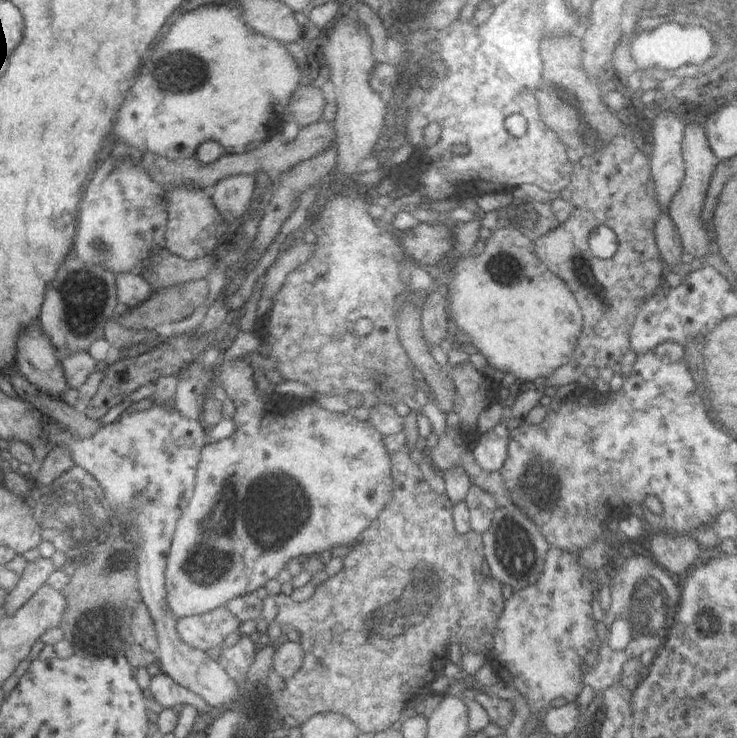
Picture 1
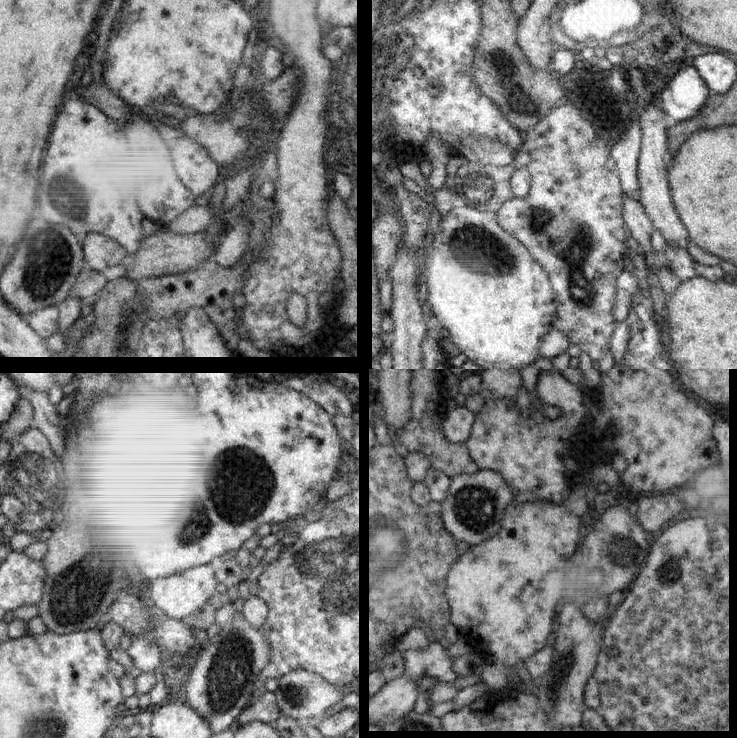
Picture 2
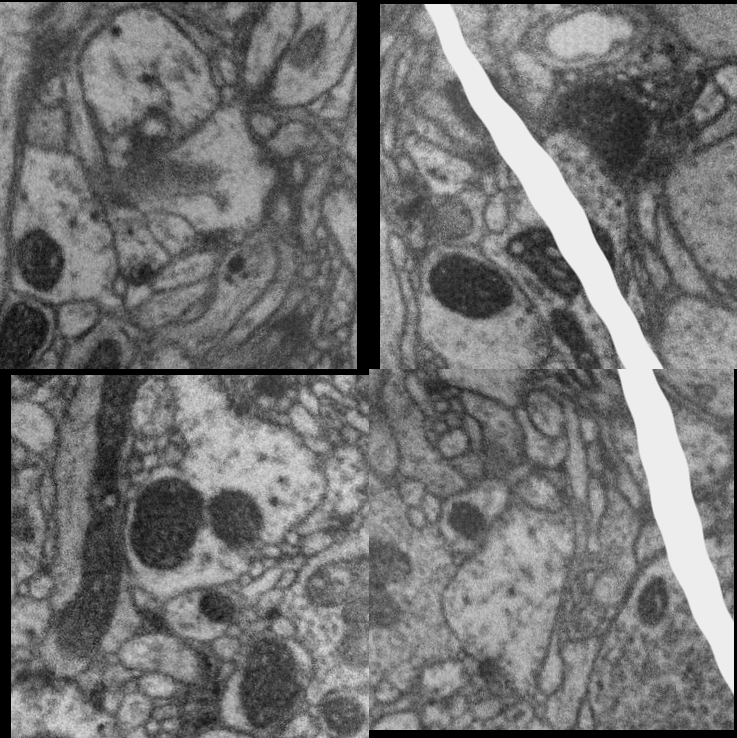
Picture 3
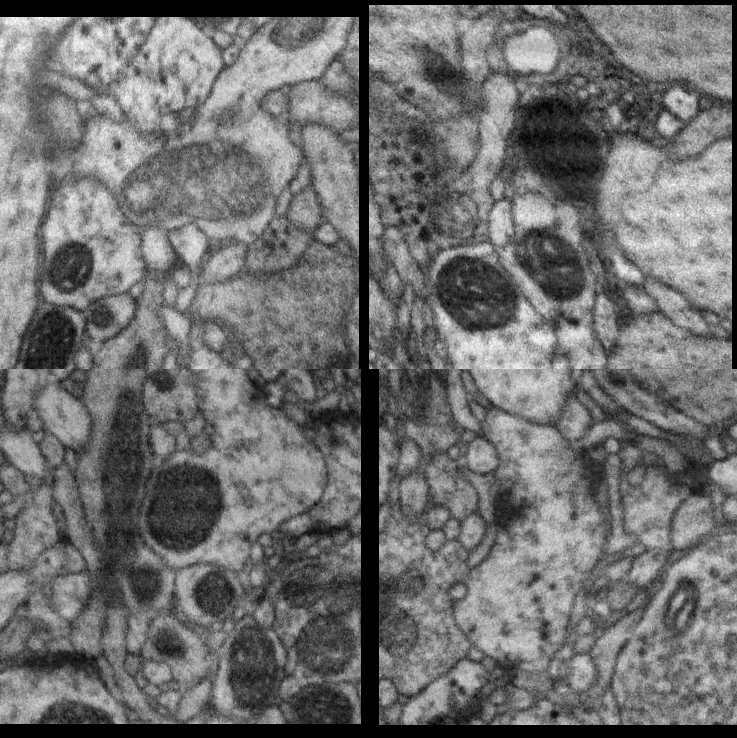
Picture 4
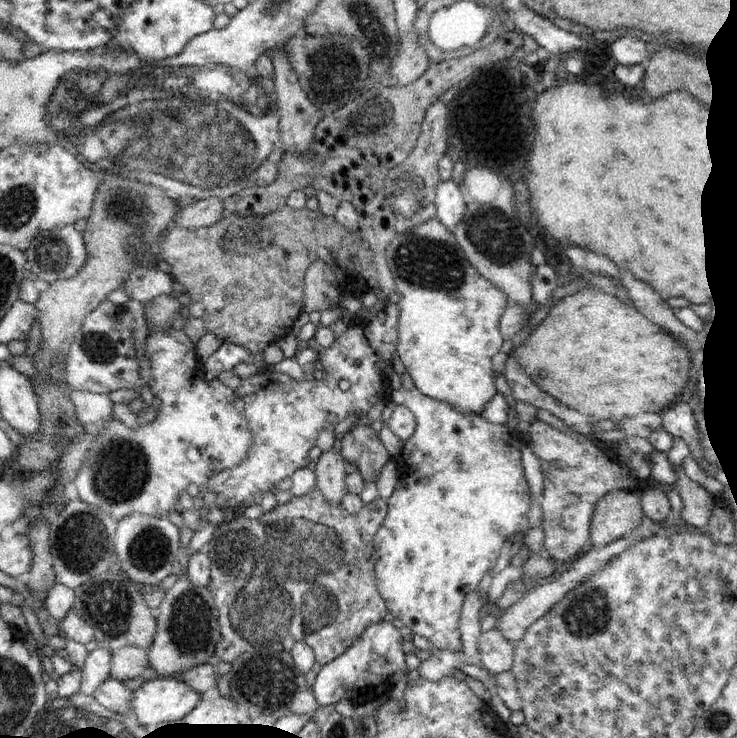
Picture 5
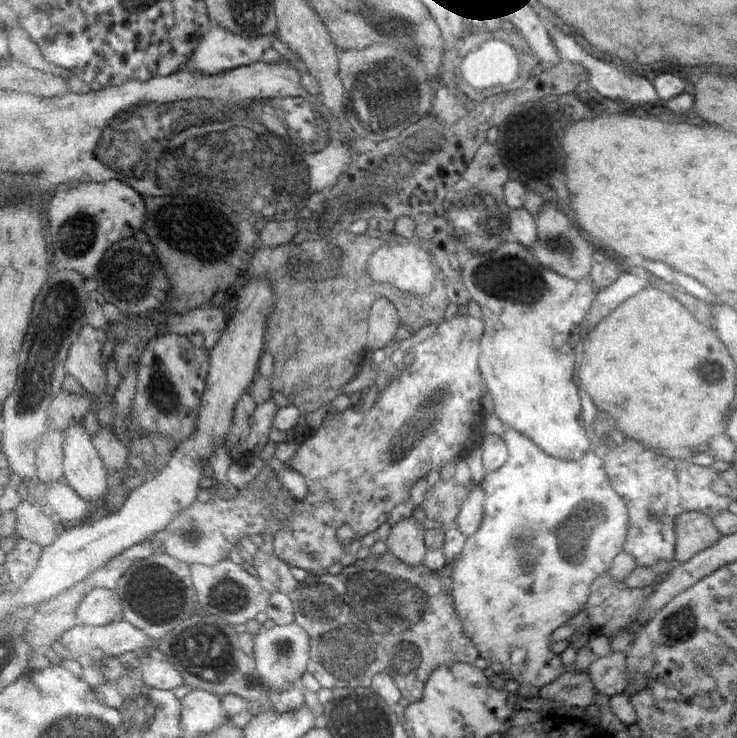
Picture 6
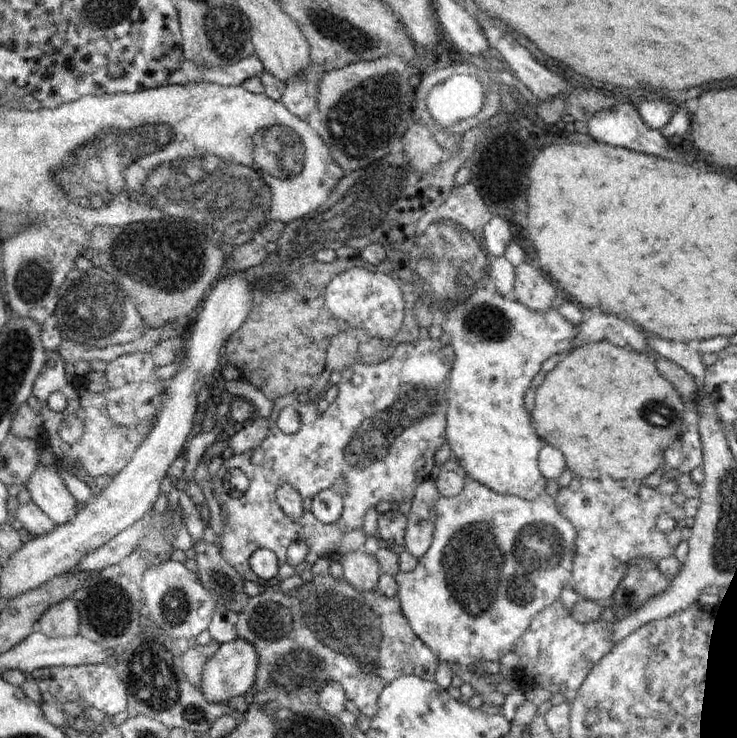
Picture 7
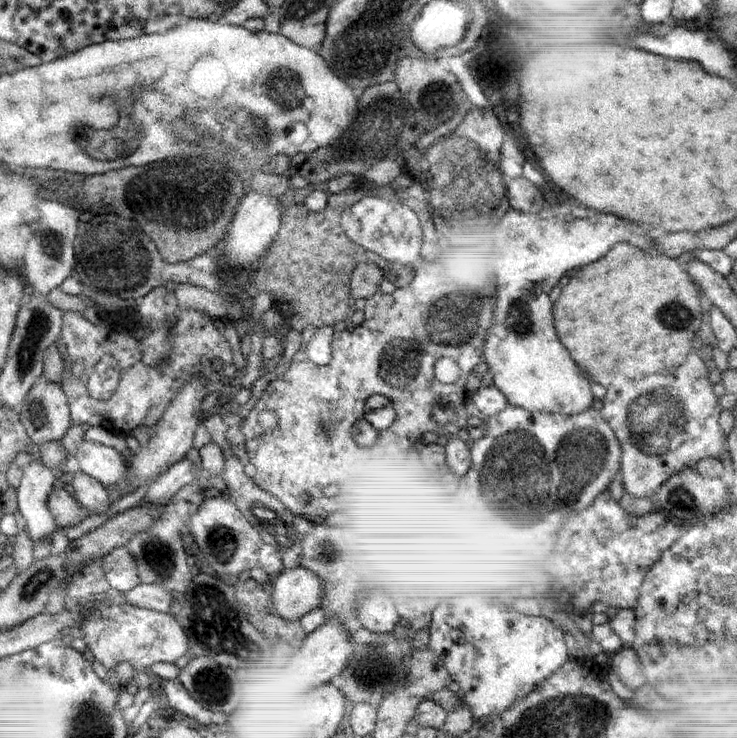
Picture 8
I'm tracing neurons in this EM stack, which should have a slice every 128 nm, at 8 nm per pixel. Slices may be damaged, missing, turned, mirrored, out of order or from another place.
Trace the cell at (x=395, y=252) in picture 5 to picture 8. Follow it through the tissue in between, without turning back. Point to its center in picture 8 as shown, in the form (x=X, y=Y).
(x=529, y=255)

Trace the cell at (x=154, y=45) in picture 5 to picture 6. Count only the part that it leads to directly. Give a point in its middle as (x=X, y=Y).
(x=218, y=51)

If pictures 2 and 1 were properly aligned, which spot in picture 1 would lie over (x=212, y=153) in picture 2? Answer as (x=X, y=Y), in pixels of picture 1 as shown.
(x=253, y=190)

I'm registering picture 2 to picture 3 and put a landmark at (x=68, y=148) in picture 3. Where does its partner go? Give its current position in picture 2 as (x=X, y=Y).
(x=105, y=106)

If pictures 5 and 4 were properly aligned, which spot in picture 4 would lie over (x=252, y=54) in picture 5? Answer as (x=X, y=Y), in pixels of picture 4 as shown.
(x=270, y=86)

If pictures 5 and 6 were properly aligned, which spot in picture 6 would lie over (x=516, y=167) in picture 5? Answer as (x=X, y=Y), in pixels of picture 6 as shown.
(x=574, y=185)

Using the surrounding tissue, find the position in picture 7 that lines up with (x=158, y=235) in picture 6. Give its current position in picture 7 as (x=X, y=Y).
(x=114, y=268)

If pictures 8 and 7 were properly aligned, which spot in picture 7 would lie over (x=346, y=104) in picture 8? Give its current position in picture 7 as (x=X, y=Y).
(x=342, y=177)

